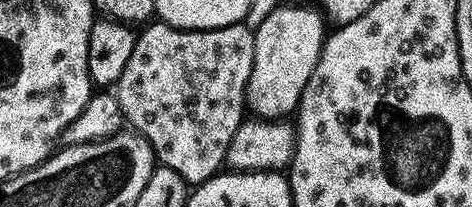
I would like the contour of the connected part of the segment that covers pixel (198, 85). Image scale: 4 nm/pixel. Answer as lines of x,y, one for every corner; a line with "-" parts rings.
160,21
150,22
137,36
131,61
115,86
117,100
125,114
126,124
153,146
158,164
175,169
187,185
206,183
222,174
226,166
231,141
235,141
235,133
239,133
247,119
256,40
255,31
246,25
214,31
180,31
178,27
168,27

